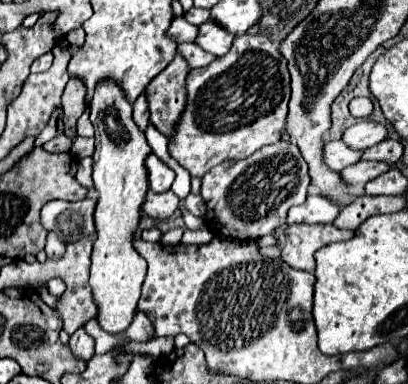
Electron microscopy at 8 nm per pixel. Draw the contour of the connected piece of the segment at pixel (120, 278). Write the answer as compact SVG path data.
M100 84L90 102L90 122L96 130L92 182L98 192L94 210L96 240L90 266L90 288L98 308L98 324L108 334L122 334L136 314L140 288L146 276L146 260L134 248L134 232L140 224L142 204L148 192L146 156L152 154L144 132L132 120L132 104L122 96L118 84Z

